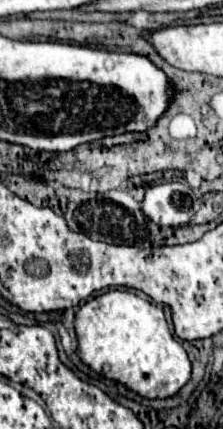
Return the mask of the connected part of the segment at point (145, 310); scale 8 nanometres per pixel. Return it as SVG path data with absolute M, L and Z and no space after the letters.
M110 290L92 298L76 312L74 328L80 360L90 370L124 384L142 398L172 398L190 380L190 360L182 344L172 338L162 308L132 292Z

